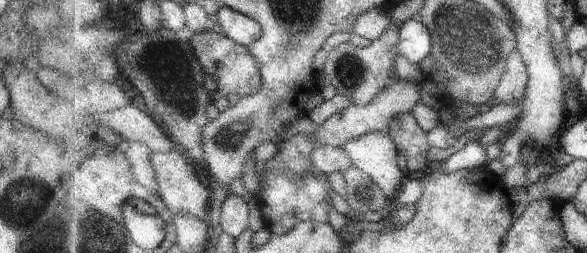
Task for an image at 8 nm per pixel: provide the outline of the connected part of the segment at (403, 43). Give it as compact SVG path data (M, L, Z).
M410 18L399 30L401 53L412 63L421 64L433 54L434 37L424 21Z

